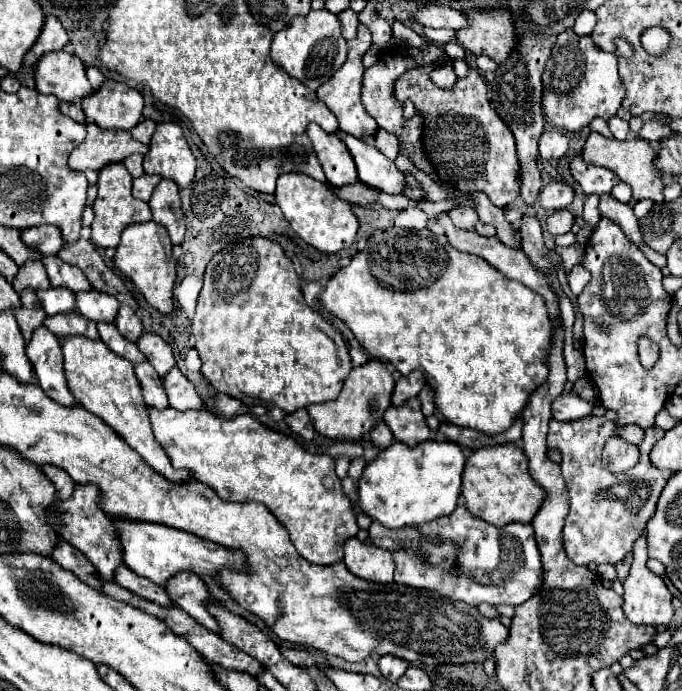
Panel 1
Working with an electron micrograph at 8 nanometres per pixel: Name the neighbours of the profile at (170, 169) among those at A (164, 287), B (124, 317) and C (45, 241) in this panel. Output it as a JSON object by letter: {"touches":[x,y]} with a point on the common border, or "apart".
{"A":"apart","B":"apart","C":"apart"}

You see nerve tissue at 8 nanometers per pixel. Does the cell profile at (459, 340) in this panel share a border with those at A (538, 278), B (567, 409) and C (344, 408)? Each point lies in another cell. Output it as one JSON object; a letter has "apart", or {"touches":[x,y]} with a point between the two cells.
{"A":{"touches":[499,271]},"B":"apart","C":{"touches":[378,359]}}

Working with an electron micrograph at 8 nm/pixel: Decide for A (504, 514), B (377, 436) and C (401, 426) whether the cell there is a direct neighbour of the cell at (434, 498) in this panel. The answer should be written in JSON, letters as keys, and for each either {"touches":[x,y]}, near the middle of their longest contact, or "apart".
{"A":{"touches":[462,476]},"B":{"touches":[387,446]},"C":{"touches":[416,445]}}

